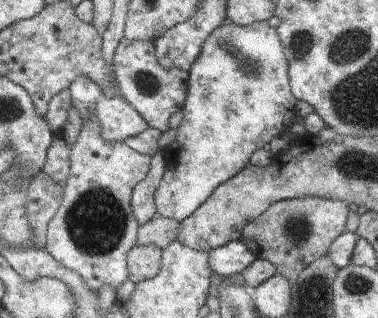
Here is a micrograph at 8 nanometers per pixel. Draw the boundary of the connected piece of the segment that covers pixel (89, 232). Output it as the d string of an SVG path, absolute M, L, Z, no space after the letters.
M90 116L87 120L83 119L82 128L71 146L70 153L70 174L66 181L66 188L64 189L64 198L62 199L61 205L57 210L57 213L50 219L47 231L46 231L46 244L44 247L45 251L48 251L59 263L62 263L67 269L74 271L83 278L83 281L96 292L103 285L111 286L117 289L120 285L129 279L128 276L128 265L127 265L127 254L129 250L134 246L138 245L138 229L139 225L131 209L131 194L135 189L135 186L145 179L147 172L149 171L150 164L152 163L152 157L137 153L133 148L130 148L123 142L107 143L103 141L99 131L98 119L95 116Z

